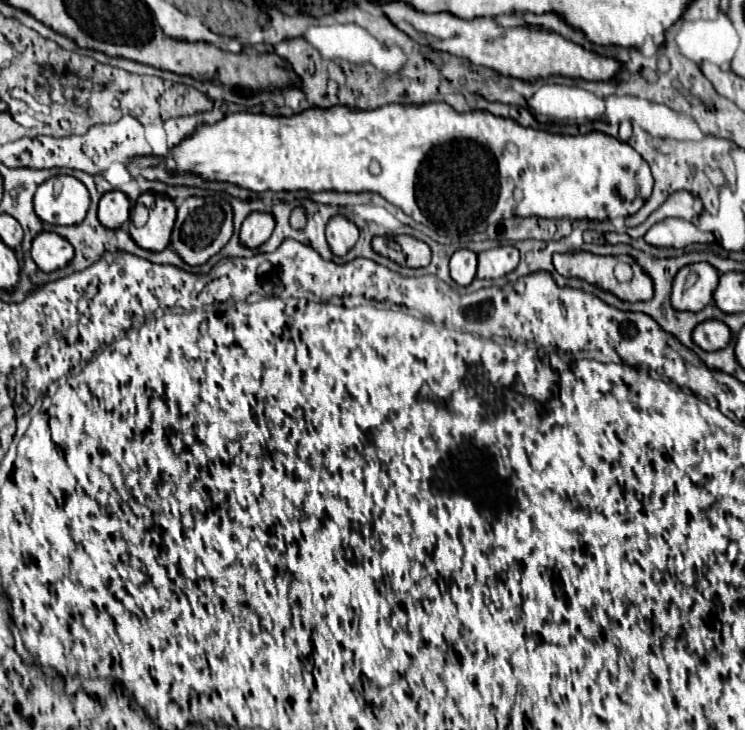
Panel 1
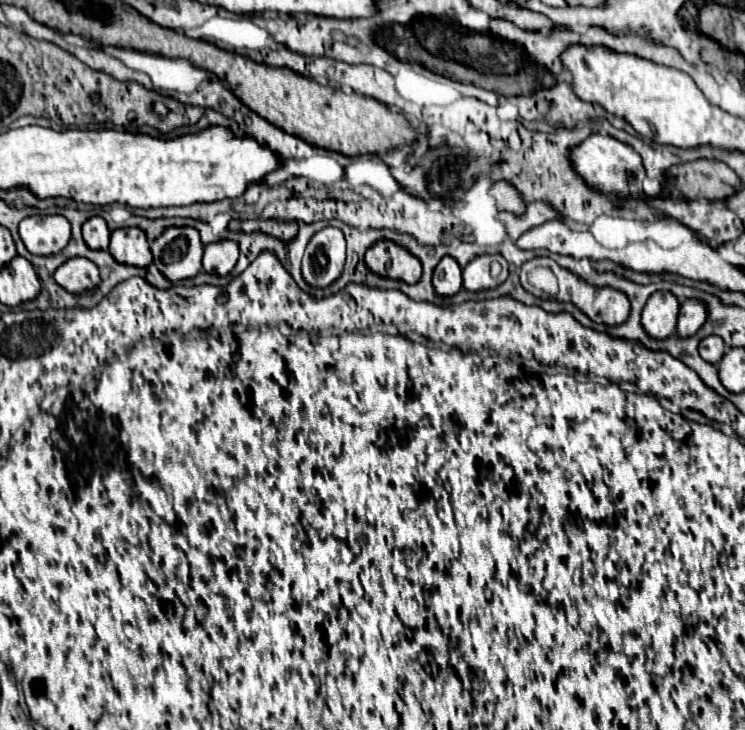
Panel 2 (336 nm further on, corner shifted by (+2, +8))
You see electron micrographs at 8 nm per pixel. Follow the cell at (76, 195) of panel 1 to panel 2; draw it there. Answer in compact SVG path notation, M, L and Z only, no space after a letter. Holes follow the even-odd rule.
M30 216L20 222L20 238L30 254L52 256L70 240L70 224L64 216Z

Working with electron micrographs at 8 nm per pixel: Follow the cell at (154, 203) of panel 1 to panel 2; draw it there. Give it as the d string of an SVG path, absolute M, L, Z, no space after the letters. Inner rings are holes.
M120 228L110 234L108 252L120 264L146 268L152 264L150 244L140 228Z

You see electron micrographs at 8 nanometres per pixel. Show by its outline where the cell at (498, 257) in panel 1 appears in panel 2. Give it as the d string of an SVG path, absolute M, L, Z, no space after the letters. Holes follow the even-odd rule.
M484 254L474 258L464 270L462 270L462 286L470 292L480 292L480 290L488 290L488 288L496 288L498 284L502 284L508 278L508 262L500 256L500 254ZM498 262L502 266L500 274L496 278L492 278L490 274L490 264Z

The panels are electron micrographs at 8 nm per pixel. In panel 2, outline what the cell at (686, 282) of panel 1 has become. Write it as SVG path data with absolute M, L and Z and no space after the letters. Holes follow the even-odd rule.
M656 292L648 298L642 310L642 328L648 336L664 340L674 334L674 322L678 320L680 302L668 292Z

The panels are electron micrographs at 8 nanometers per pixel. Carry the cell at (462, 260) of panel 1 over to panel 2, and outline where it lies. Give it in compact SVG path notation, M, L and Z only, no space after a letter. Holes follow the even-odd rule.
M444 256L434 268L432 284L438 296L454 296L462 288L462 270L452 256Z

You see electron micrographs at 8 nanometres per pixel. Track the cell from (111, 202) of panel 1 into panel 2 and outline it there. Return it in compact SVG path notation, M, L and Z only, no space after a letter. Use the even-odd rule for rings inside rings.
M92 216L82 226L82 238L84 238L86 246L92 250L108 250L110 230L100 216Z

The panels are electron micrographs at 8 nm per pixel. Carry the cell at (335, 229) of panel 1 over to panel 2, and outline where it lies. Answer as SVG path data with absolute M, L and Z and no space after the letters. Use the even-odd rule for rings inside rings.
M326 226L312 236L302 258L302 278L310 288L326 288L340 278L346 260L344 234Z

